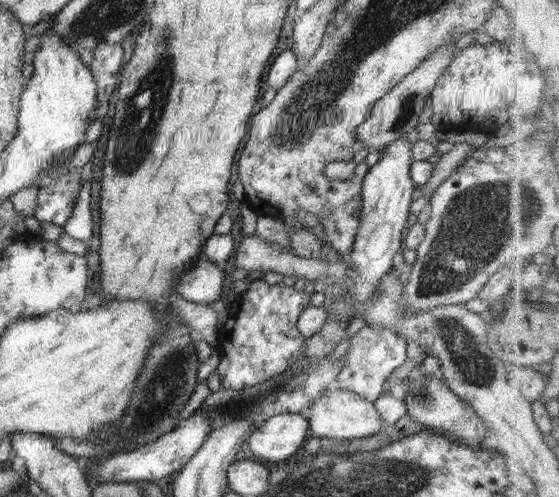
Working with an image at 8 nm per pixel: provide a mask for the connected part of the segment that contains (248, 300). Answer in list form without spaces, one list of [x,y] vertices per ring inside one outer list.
[[[263,279],[253,280],[244,294],[234,298],[232,308],[228,310],[228,319],[217,330],[217,345],[222,348],[222,359],[216,372],[219,374],[221,386],[225,389],[241,390],[244,386],[253,386],[277,376],[297,363],[301,357],[306,338],[297,328],[300,314],[310,305],[310,297],[305,291],[297,291],[293,286],[282,283],[269,284]]]

